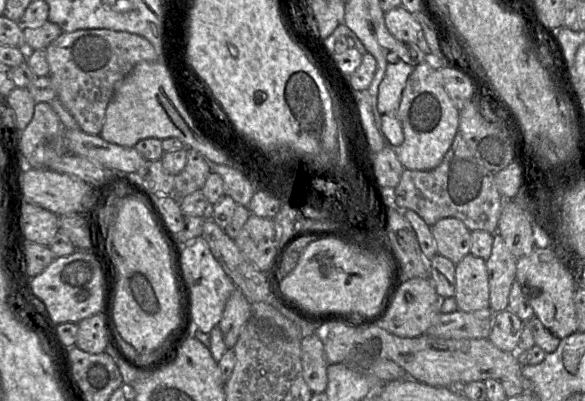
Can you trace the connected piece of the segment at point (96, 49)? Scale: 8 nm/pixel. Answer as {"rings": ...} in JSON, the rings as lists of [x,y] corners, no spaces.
{"rings":[[[79,29],[63,32],[46,48],[49,64],[49,77],[63,106],[76,120],[79,128],[90,135],[99,135],[103,126],[105,112],[118,83],[141,61],[156,61],[153,45],[143,36],[127,31],[110,29]]]}

